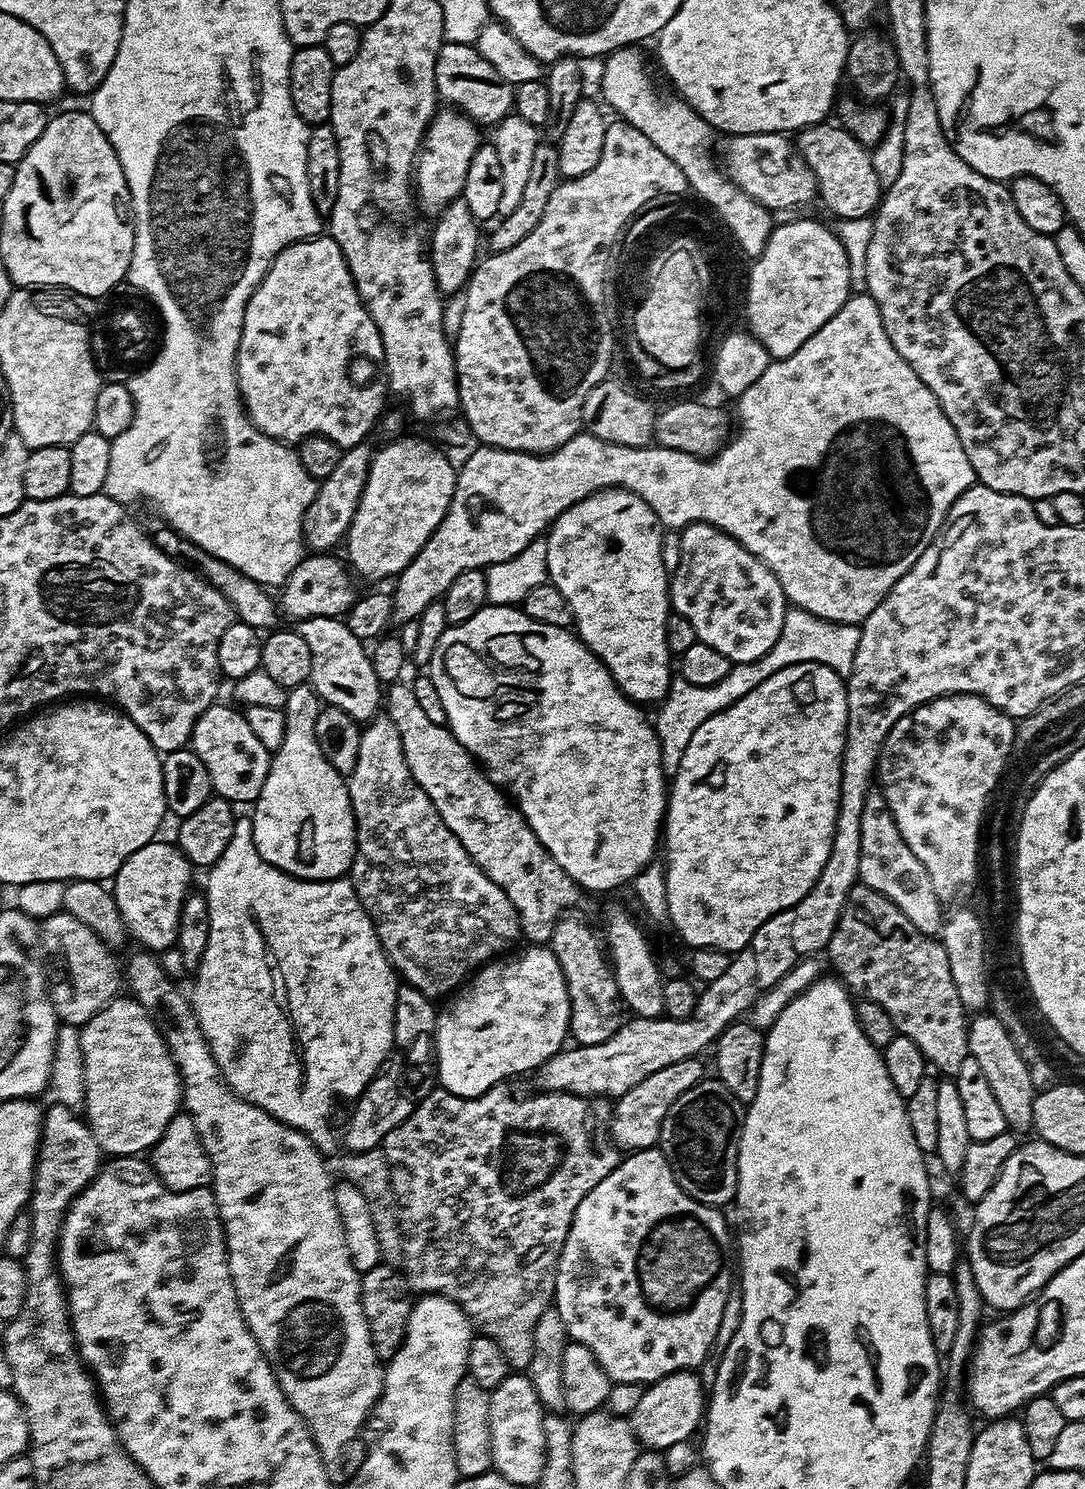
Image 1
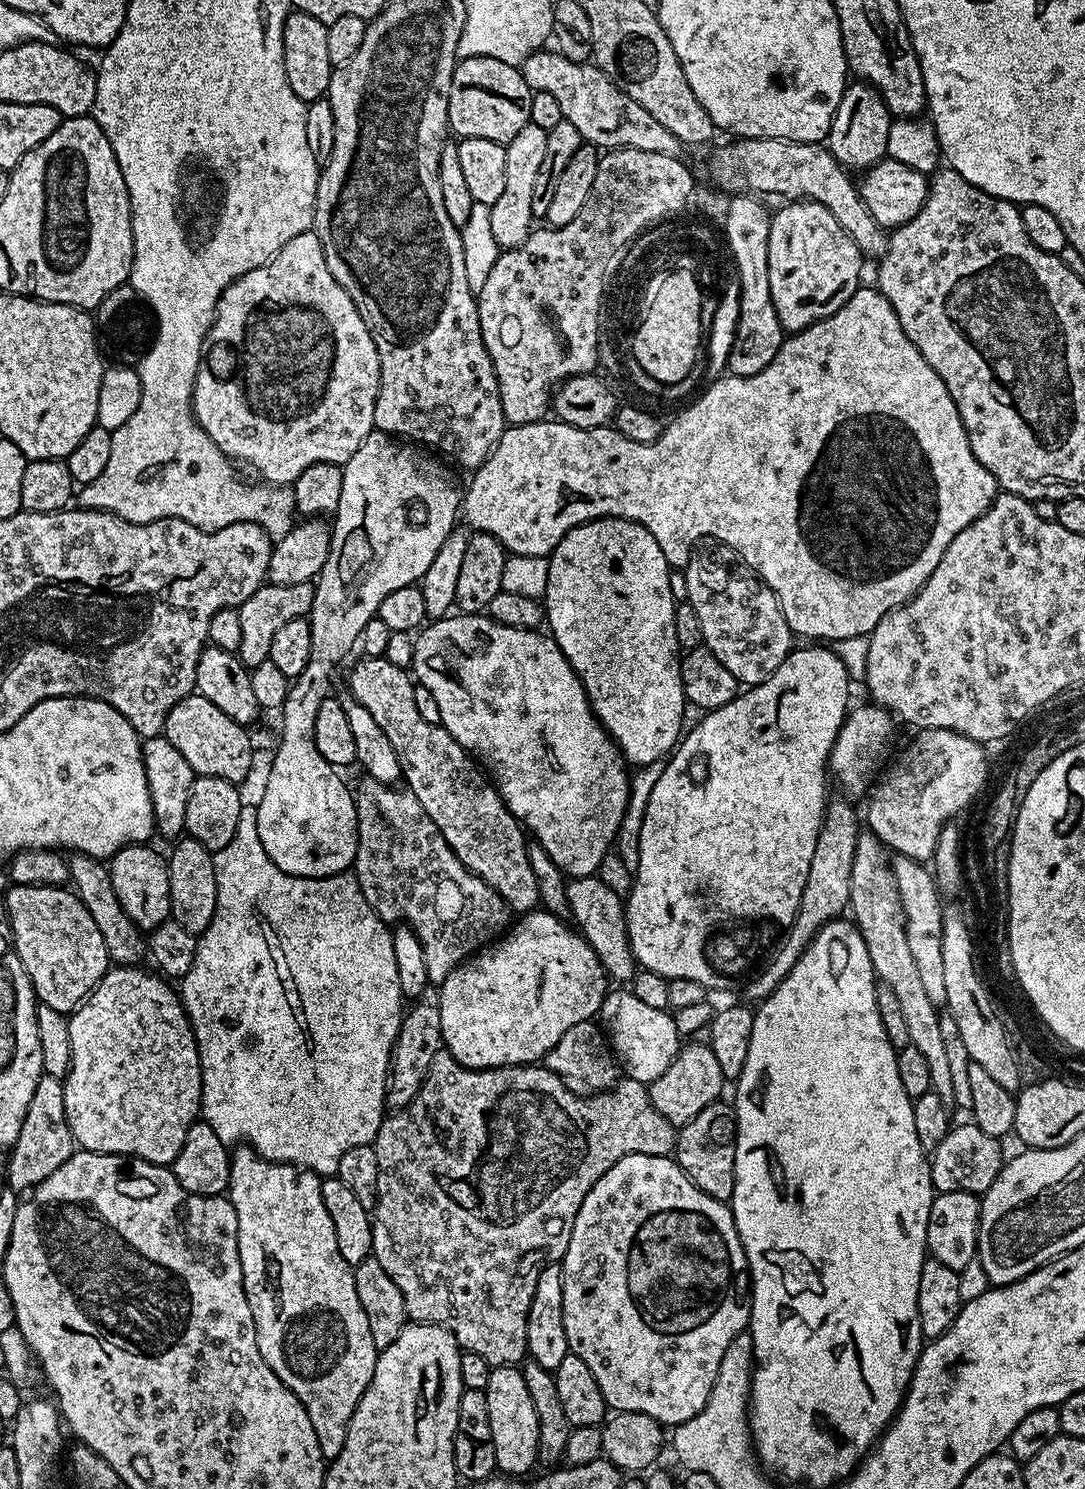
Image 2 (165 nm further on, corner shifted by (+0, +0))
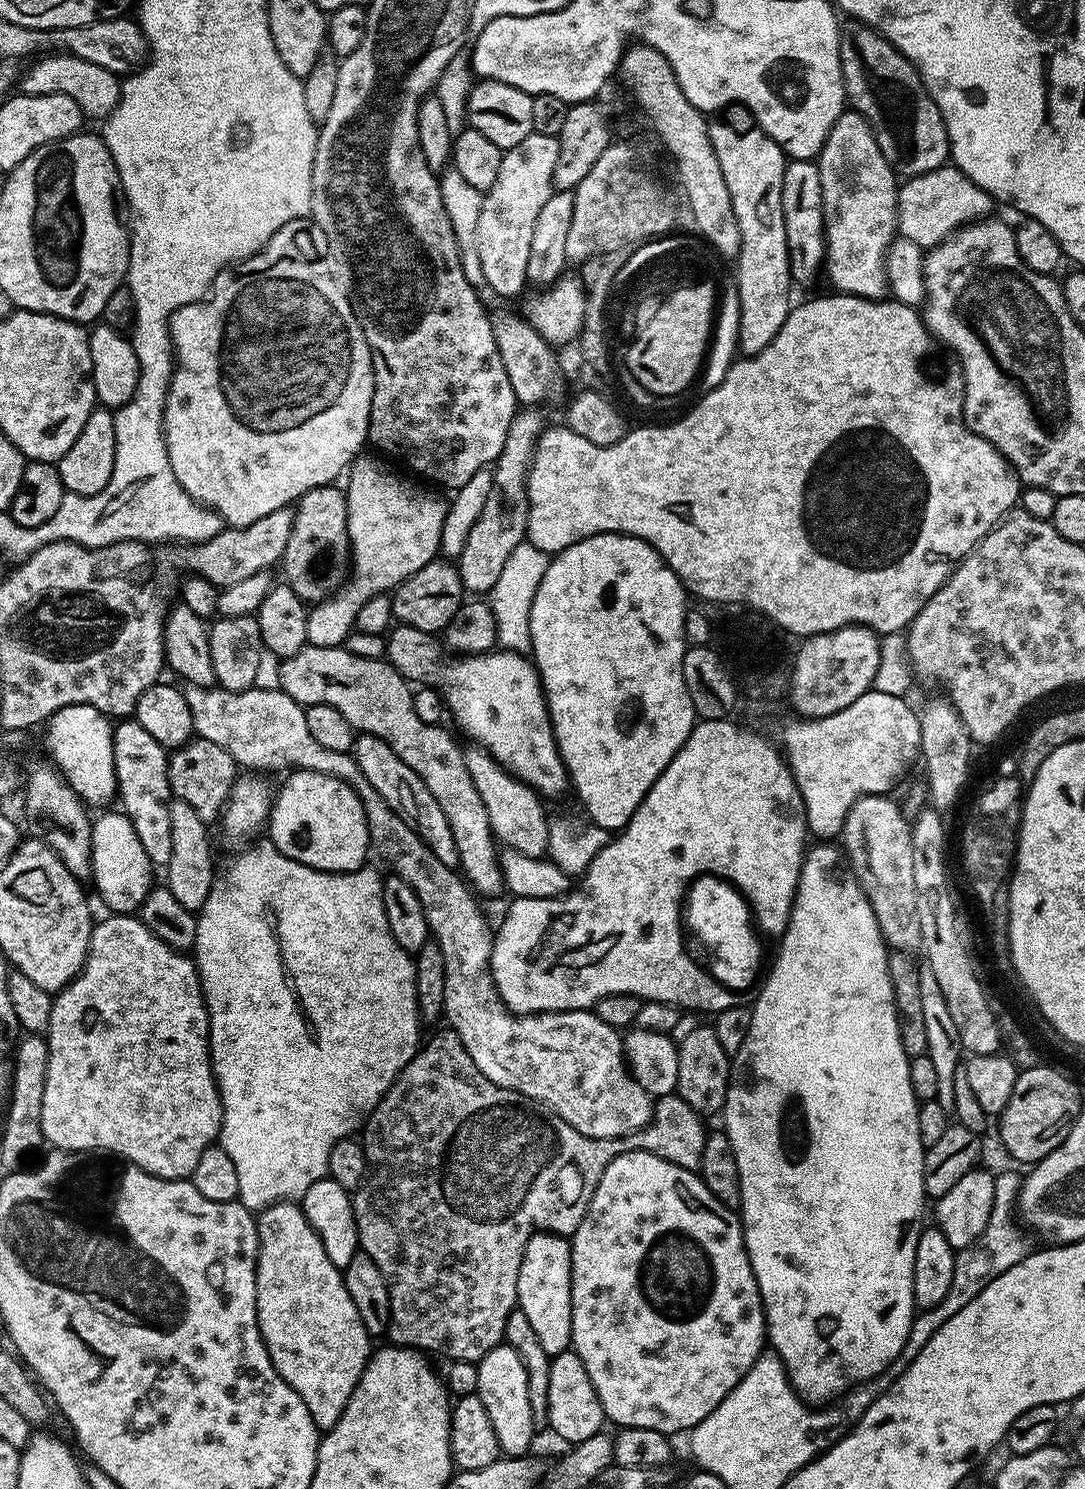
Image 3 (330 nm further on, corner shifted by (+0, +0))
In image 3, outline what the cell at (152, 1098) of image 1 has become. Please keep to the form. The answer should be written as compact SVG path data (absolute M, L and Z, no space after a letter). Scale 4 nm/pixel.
M108 914L105 917L101 924L99 921L93 927L84 969L62 991L55 993L52 1002L46 1033L48 1061L42 1090L42 1134L45 1141L49 1145L52 1143L51 1147L56 1150L87 1153L99 1150L137 1164L139 1168L155 1176L167 1180L187 1180L191 1177L194 1166L198 1166L202 1150L213 1147L224 1122L220 1092L216 1089L216 1079L212 1073L212 1054L208 1051L208 1011L204 1005L196 962L191 955L166 946L162 938L154 938L154 934L150 934L150 930L146 930L146 926L135 915Z

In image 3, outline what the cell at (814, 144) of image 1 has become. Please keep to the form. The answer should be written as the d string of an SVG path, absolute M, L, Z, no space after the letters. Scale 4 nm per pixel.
M945 166L921 176L907 177L896 194L896 226L899 235L910 238L919 248L929 249L951 236L957 228L993 215L991 194L982 190L962 169Z

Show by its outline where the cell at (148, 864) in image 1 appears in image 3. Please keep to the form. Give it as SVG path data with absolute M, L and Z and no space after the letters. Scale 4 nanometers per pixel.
M123 811L108 812L105 816L96 816L92 821L92 874L90 884L96 887L102 903L112 914L132 914L140 907L146 894L154 886L152 872L154 865L142 850L138 834Z

